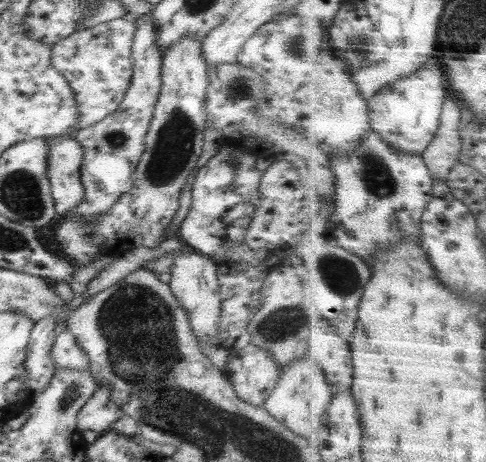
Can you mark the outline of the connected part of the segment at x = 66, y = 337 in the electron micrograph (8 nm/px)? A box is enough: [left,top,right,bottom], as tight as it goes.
[51,329,89,371]

